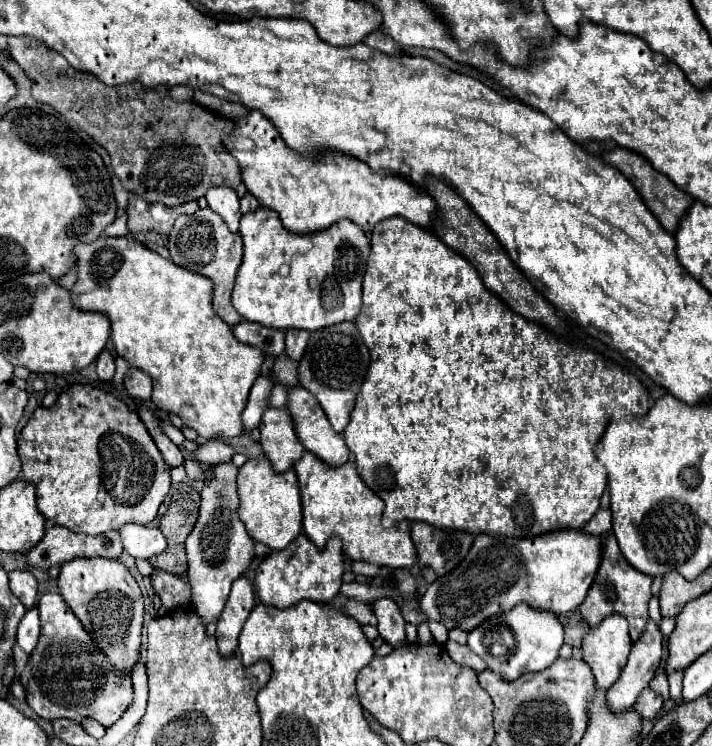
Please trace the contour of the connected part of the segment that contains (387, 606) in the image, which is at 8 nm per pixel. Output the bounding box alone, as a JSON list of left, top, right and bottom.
[374,599,408,649]

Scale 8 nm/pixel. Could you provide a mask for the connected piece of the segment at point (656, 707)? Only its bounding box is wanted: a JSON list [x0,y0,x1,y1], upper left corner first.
[634,687,664,721]

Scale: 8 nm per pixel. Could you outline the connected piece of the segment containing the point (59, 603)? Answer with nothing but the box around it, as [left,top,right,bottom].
[20,593,132,727]

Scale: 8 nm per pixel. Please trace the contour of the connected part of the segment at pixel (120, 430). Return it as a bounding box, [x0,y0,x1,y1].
[18,385,170,535]

